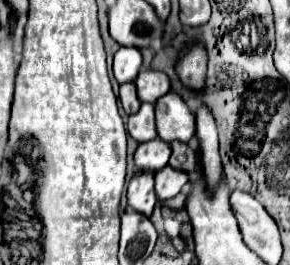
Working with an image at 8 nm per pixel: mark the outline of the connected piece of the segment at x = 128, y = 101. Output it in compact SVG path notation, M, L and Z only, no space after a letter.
M134 83L120 85L120 103L122 103L126 115L134 115L134 113L140 109L140 101L138 101L138 97L136 97Z

